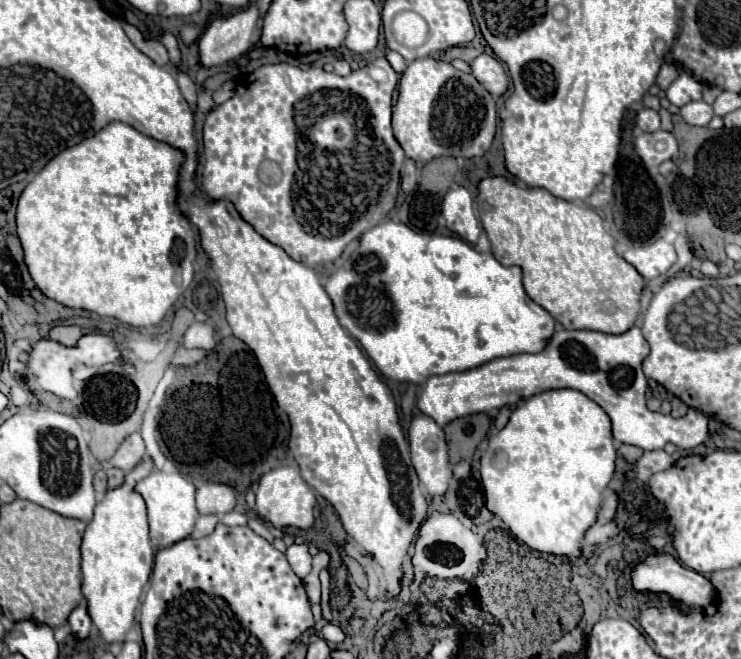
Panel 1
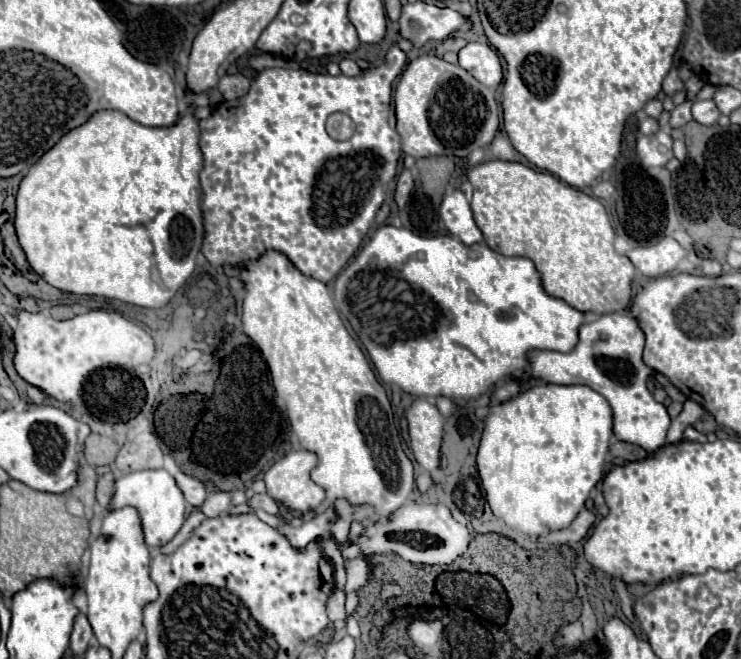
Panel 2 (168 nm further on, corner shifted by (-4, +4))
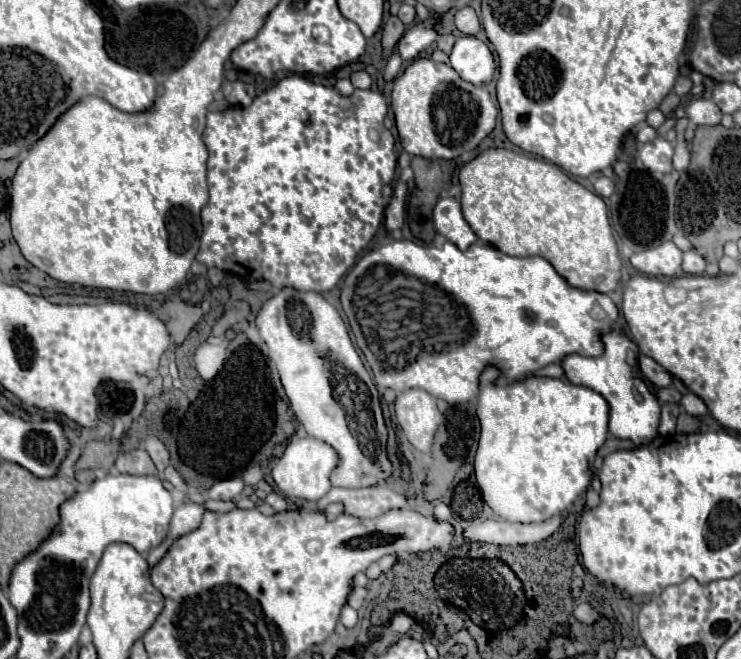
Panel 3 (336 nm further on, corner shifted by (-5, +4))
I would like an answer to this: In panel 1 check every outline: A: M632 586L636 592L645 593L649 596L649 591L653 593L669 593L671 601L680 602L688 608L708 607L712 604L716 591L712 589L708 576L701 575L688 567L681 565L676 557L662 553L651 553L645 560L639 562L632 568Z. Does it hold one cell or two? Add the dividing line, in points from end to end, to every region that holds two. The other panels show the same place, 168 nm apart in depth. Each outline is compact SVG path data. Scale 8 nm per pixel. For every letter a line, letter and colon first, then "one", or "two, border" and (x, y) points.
A: one

